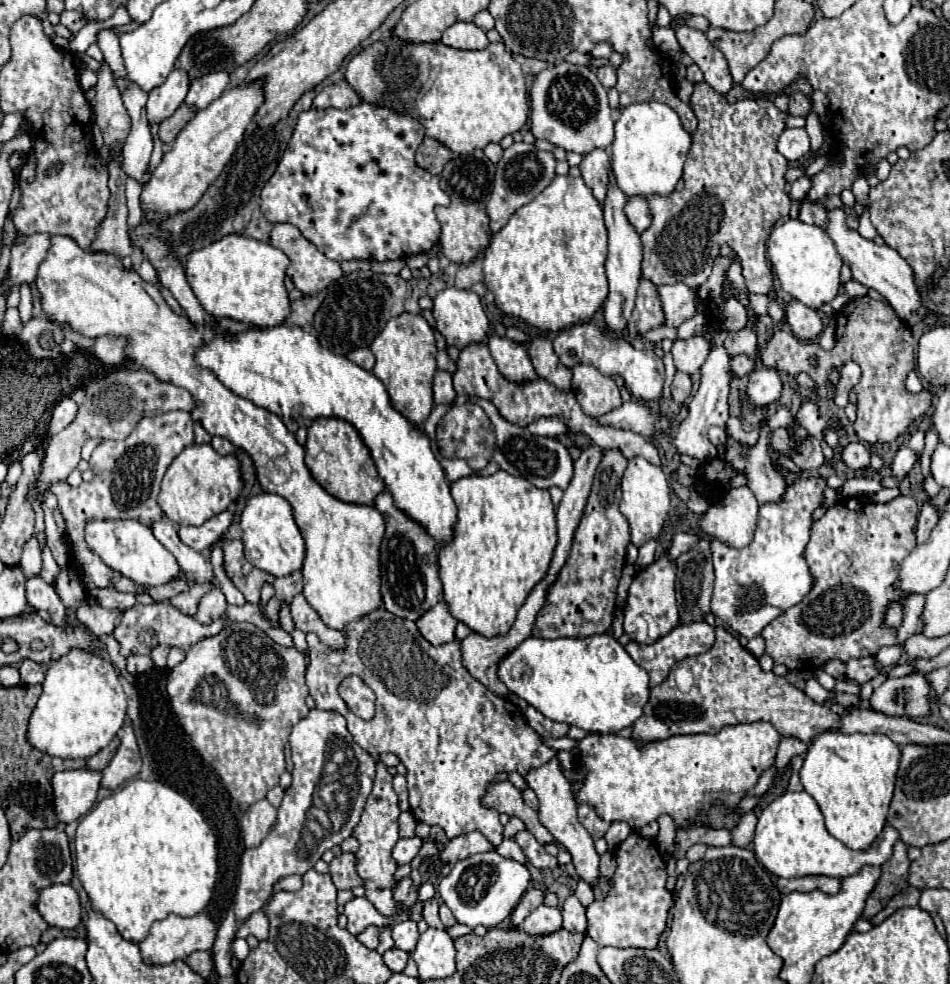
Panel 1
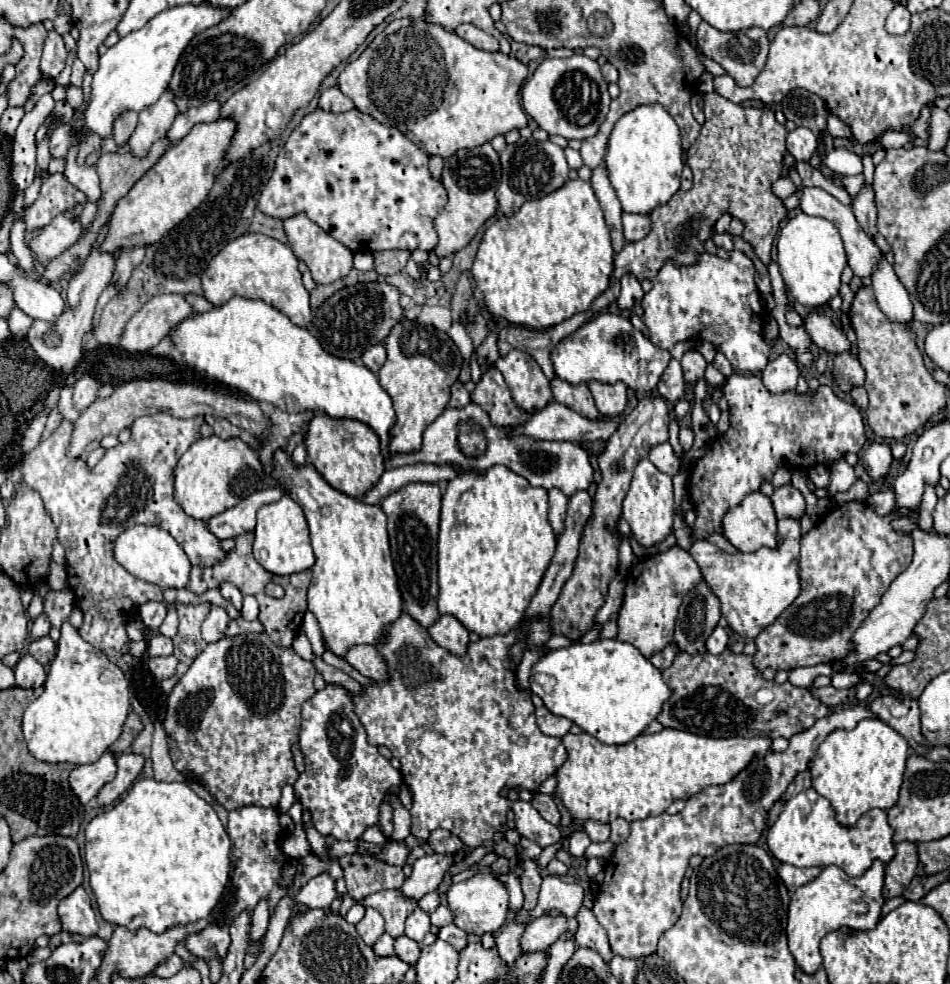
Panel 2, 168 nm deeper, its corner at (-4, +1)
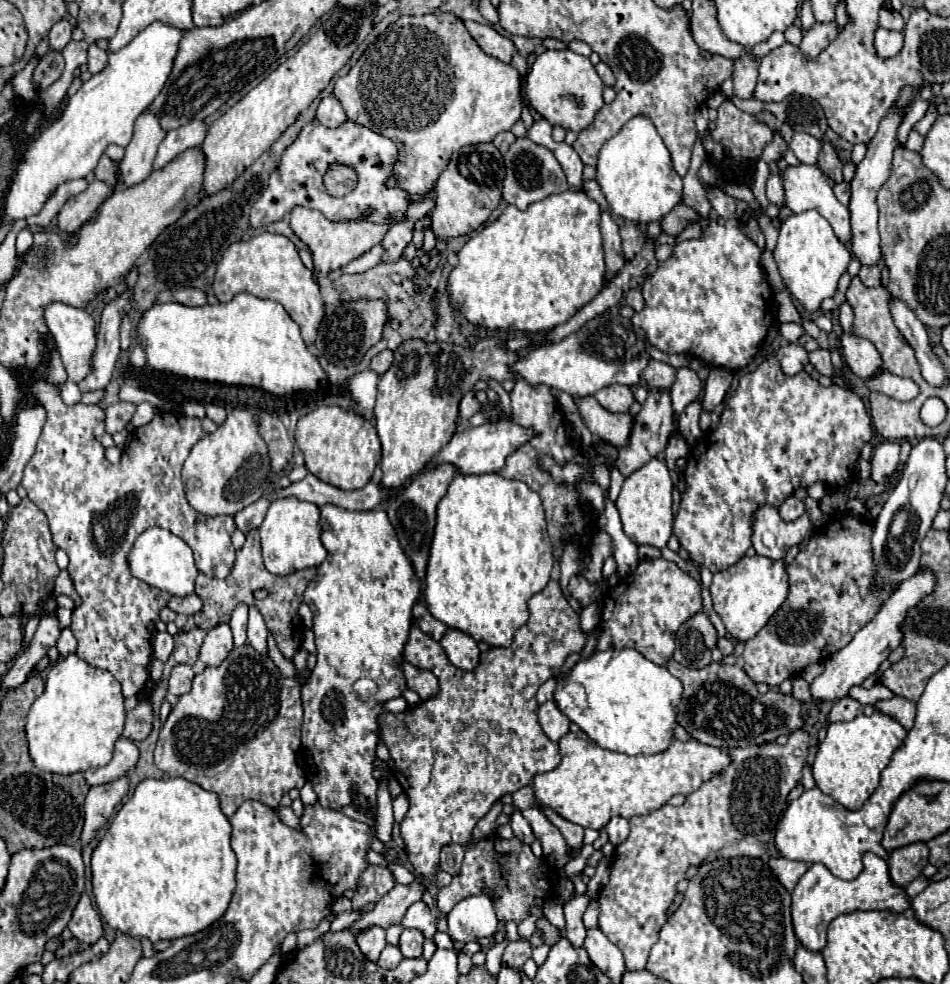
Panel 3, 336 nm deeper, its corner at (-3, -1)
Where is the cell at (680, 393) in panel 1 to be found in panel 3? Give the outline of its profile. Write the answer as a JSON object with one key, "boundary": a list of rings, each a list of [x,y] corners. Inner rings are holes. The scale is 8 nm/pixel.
{"boundary":[[[650,361],[646,371],[644,371],[644,381],[650,389],[662,389],[668,391],[672,387],[672,383],[676,381],[676,369],[668,363],[660,363],[660,361]]]}

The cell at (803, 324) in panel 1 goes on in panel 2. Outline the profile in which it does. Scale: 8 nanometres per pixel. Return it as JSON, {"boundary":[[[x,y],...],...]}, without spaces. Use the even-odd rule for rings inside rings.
{"boundary":[[[809,313],[805,317],[805,329],[811,335],[813,343],[821,349],[825,349],[827,353],[851,353],[851,341],[847,339],[847,335],[841,331],[841,327],[837,327],[835,323],[831,323],[831,317],[827,315],[817,315],[817,313]]]}

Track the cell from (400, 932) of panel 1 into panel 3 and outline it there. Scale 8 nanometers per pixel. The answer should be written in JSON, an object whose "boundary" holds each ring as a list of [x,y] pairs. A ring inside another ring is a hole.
{"boundary":[[[416,901],[414,905],[410,905],[410,909],[406,911],[404,919],[402,919],[402,927],[406,929],[418,929],[422,931],[424,937],[434,937],[436,933],[436,917],[434,913],[426,907],[424,901]]]}

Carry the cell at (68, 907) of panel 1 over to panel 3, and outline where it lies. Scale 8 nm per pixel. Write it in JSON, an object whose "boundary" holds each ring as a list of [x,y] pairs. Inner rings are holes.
{"boundary":[[[86,893],[80,897],[78,905],[74,907],[74,913],[72,913],[72,919],[68,923],[68,929],[72,931],[72,935],[78,941],[82,941],[86,945],[92,945],[102,937],[100,915],[94,909],[94,905],[92,905],[92,901],[90,901],[90,897]]]}

